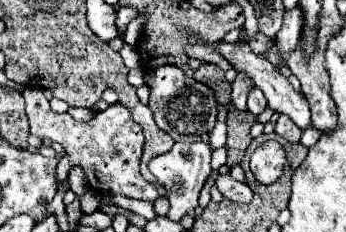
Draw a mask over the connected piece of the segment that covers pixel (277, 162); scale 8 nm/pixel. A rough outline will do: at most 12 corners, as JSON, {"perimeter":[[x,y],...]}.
{"perimeter":[[278,141],[262,143],[250,161],[258,183],[272,185],[284,171]]}

